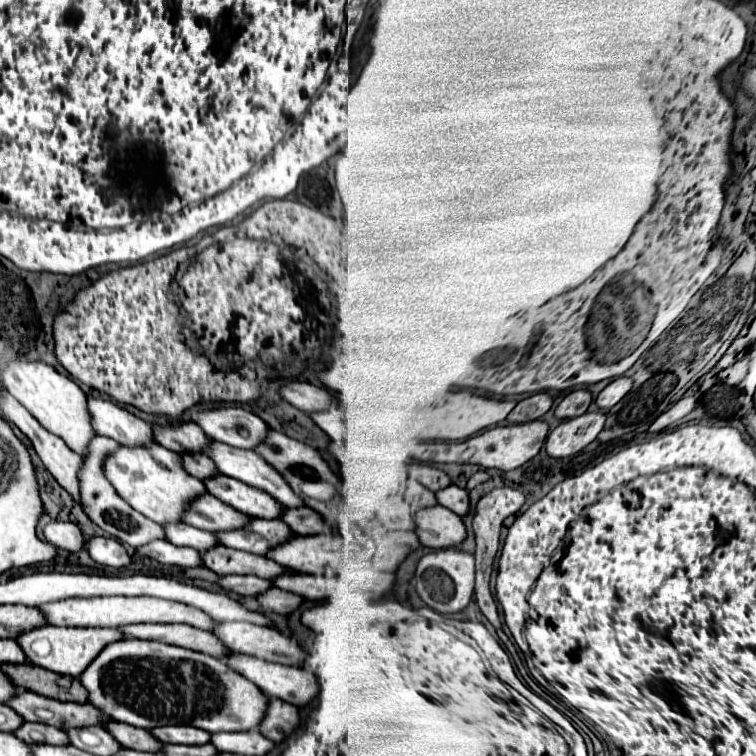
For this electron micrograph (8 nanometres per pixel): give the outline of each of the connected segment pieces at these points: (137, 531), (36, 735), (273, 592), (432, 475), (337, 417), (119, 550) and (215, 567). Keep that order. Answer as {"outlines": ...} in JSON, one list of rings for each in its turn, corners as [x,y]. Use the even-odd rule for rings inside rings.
{"outlines":[[[[94,436],[88,444],[88,452],[82,458],[82,468],[78,470],[78,482],[80,482],[80,502],[82,502],[82,510],[84,514],[96,524],[100,526],[104,532],[108,532],[110,536],[118,538],[124,544],[130,546],[140,546],[146,544],[154,538],[164,538],[164,532],[160,528],[160,524],[146,520],[146,516],[142,516],[140,512],[134,512],[132,506],[126,506],[126,502],[122,498],[118,498],[118,494],[114,492],[114,488],[110,488],[108,480],[102,474],[102,458],[108,450],[112,450],[116,446],[114,440],[106,438],[106,436]]],[[[24,722],[12,734],[26,744],[34,744],[34,742],[56,744],[56,746],[68,744],[68,738],[60,728],[54,728],[54,726],[48,726],[48,724],[42,724],[42,722]]],[[[268,588],[266,592],[258,594],[256,600],[258,600],[258,606],[262,610],[272,610],[272,612],[278,612],[278,614],[288,614],[302,604],[300,596],[278,590],[278,588]]],[[[410,464],[408,474],[410,474],[410,478],[418,480],[422,486],[430,488],[432,492],[450,486],[450,478],[442,470],[426,466],[426,464]]],[[[338,406],[330,410],[320,410],[320,412],[310,412],[308,414],[318,428],[322,428],[332,440],[342,440],[344,438],[344,420],[342,412]]],[[[90,538],[86,542],[86,550],[90,554],[90,558],[98,564],[104,566],[112,566],[112,568],[122,568],[126,564],[130,564],[130,558],[126,554],[126,550],[122,548],[122,544],[114,538]]],[[[214,546],[212,550],[204,550],[200,554],[202,554],[202,566],[206,566],[208,570],[220,576],[222,574],[254,574],[260,578],[274,578],[282,572],[290,572],[264,556],[256,556],[256,554],[226,548],[226,546]]]]}

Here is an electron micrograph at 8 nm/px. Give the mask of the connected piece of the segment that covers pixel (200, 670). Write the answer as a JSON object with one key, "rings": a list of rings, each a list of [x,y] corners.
{"rings":[[[152,640],[110,642],[78,680],[88,692],[88,704],[98,706],[116,722],[144,730],[186,724],[206,732],[242,732],[258,726],[266,710],[266,696],[258,686],[230,670],[222,660]]]}

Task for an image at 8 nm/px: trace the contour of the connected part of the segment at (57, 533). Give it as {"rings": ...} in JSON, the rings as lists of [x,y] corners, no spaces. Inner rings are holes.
{"rings":[[[58,520],[48,522],[44,526],[44,538],[46,538],[46,542],[50,542],[62,550],[68,550],[68,552],[76,552],[84,546],[82,532],[72,522],[58,522]]]}

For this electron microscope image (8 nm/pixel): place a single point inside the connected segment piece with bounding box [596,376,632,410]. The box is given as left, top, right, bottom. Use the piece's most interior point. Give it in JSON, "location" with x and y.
{"location":[617,389]}

